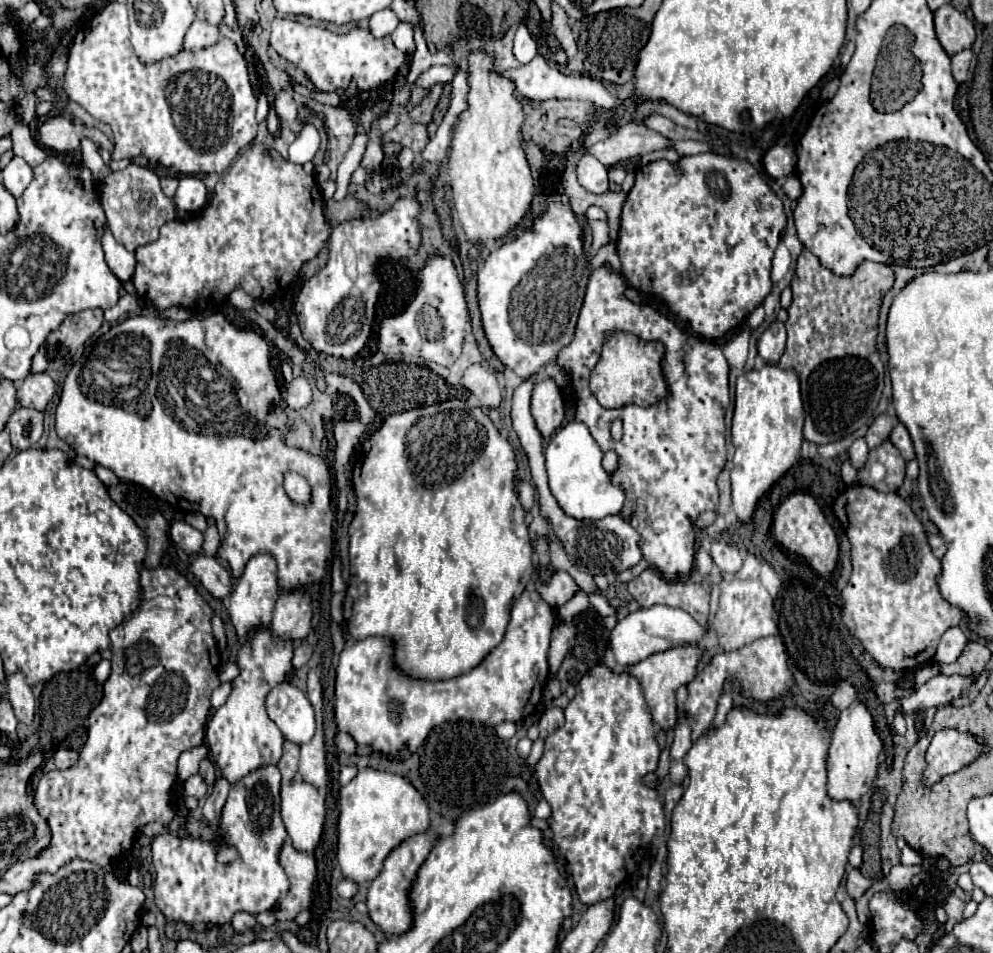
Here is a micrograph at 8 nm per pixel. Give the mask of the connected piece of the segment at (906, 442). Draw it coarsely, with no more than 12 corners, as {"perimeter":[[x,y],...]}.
{"perimeter":[[896,424],[890,440],[904,460],[914,460],[912,440],[904,424]]}

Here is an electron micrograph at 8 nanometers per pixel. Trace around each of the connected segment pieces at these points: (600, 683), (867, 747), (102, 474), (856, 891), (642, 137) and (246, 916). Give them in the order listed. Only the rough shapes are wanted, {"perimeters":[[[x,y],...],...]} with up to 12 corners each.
{"perimeters":[[[596,666],[534,766],[576,894],[664,832],[640,684]],[[862,702],[840,714],[826,754],[832,800],[858,802],[882,742]],[[96,466],[96,476],[110,488],[118,484],[112,470]],[[858,868],[848,872],[848,896],[856,900],[872,886]],[[630,122],[588,146],[604,166],[672,148],[674,140]],[[236,912],[232,926],[244,934],[256,926],[256,918],[250,912]]]}

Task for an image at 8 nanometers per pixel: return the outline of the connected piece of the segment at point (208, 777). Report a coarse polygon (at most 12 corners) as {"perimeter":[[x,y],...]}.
{"perimeter":[[206,758],[200,764],[200,776],[208,786],[216,780],[214,764]]}

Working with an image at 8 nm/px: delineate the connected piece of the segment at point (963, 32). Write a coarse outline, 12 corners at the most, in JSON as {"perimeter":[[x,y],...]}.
{"perimeter":[[950,4],[934,12],[934,30],[948,56],[970,48],[972,22]]}

